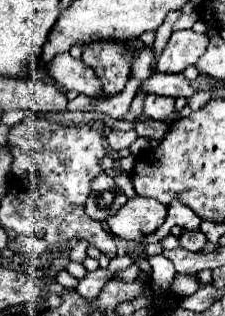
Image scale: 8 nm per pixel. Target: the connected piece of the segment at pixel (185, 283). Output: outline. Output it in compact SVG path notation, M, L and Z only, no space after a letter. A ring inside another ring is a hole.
M177 274L175 282L171 284L171 290L175 290L175 294L187 294L187 296L197 292L199 288L201 288L201 282L197 280L195 274Z

